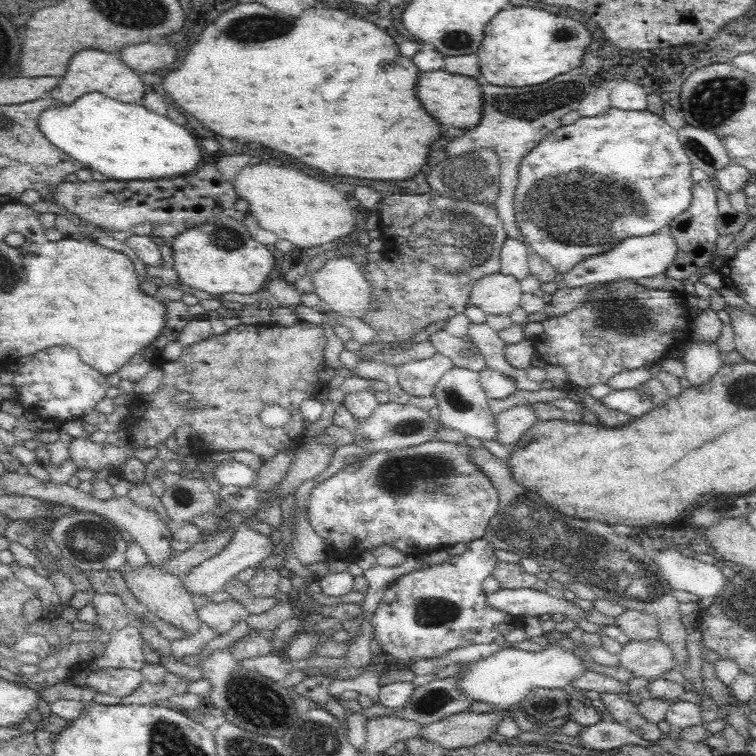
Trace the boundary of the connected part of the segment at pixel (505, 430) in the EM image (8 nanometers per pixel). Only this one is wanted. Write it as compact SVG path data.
M530 404L514 406L495 414L497 420L497 442L514 446L522 435L539 420Z

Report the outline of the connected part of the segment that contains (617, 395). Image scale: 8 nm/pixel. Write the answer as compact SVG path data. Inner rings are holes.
M639 387L612 389L610 393L601 398L601 401L610 408L620 410L633 417L646 414L646 411L654 406L651 394L639 390Z

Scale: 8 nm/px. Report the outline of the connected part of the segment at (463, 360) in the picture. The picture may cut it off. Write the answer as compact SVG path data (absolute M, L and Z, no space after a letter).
M445 330L437 331L428 338L437 352L452 360L454 366L464 367L480 373L487 366L487 360L472 341L456 338Z

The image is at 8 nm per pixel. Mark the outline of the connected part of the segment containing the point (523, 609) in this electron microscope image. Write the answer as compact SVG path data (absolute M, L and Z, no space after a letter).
M501 588L487 594L487 602L512 616L527 617L541 614L563 614L565 618L572 619L576 626L585 632L599 634L600 625L589 623L586 620L586 610L570 599L555 597L544 590L507 589Z

